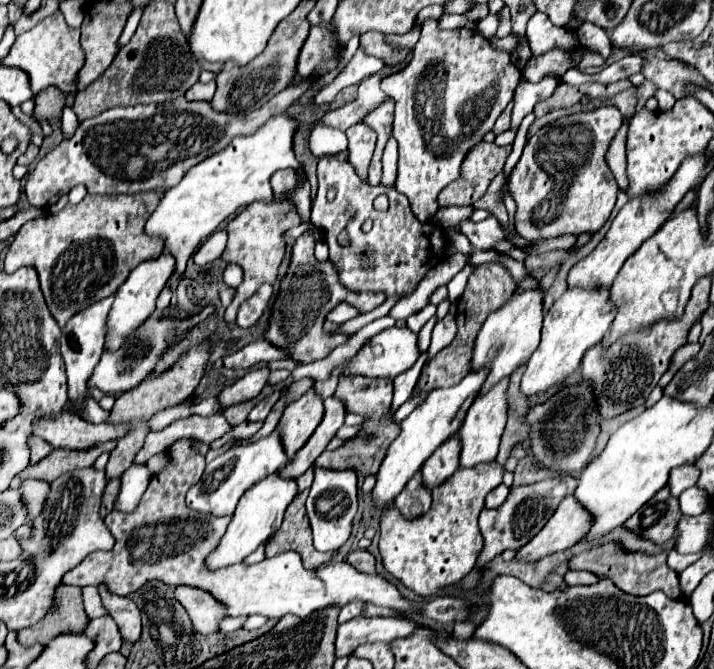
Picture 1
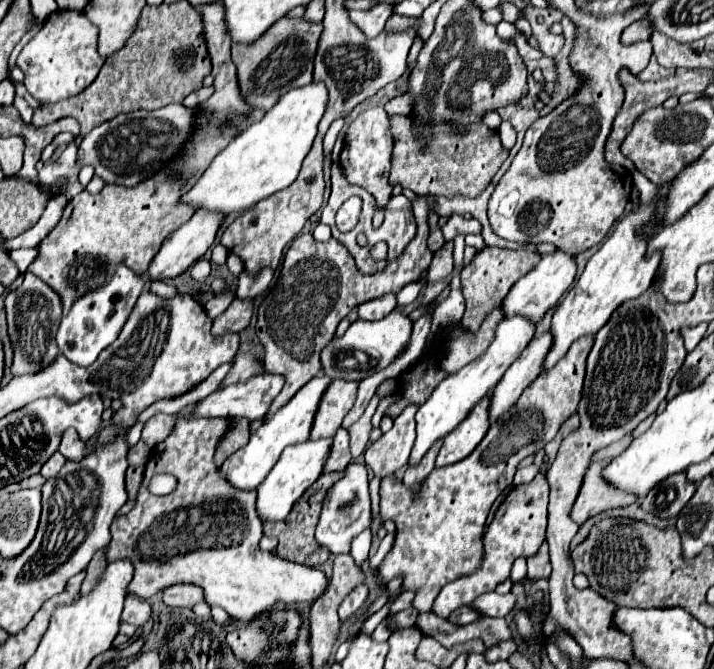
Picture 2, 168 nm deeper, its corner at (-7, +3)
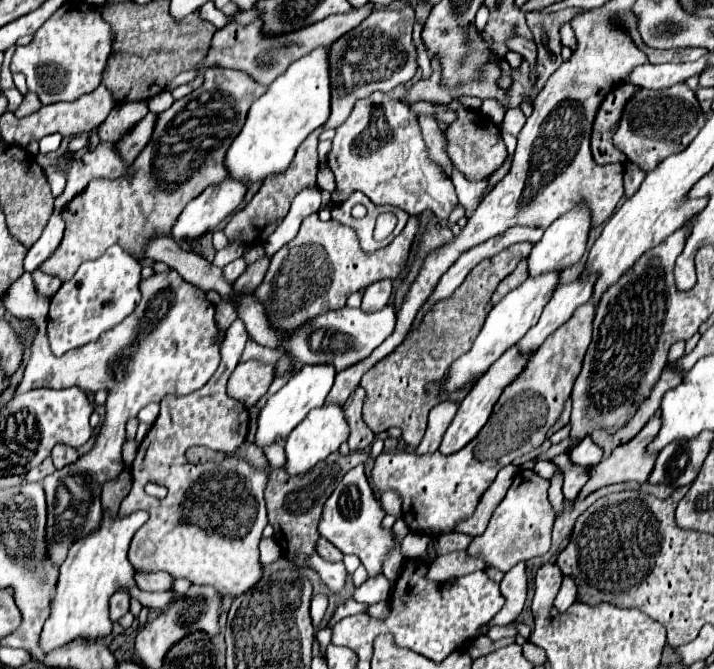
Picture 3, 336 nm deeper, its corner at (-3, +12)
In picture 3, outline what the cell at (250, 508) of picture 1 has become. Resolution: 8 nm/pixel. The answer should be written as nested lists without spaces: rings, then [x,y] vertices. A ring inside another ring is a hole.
[[[324,404],[320,408],[314,408],[310,416],[306,416],[294,432],[286,438],[286,466],[284,470],[290,474],[308,472],[312,466],[316,466],[320,460],[324,460],[328,454],[336,452],[342,442],[348,440],[350,428],[344,418],[344,406],[342,404]]]

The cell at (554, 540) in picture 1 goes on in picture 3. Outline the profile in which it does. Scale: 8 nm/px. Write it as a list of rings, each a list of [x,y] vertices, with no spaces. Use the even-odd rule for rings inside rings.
[[[656,412],[654,418],[640,430],[640,434],[634,436],[634,440],[630,440],[624,446],[618,446],[610,458],[606,458],[604,462],[592,468],[592,478],[584,484],[578,500],[586,498],[590,492],[608,484],[626,482],[626,480],[646,482],[658,456],[658,454],[650,454],[646,448],[658,436],[660,426],[662,426],[662,418],[660,412]]]

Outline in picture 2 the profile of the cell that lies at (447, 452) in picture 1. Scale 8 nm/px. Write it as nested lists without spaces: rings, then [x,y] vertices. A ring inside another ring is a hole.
[[[488,397],[486,401],[480,401],[476,405],[474,413],[470,413],[470,417],[466,417],[466,421],[462,421],[462,425],[458,425],[454,433],[450,433],[450,437],[444,437],[444,445],[436,457],[436,467],[454,465],[466,459],[476,449],[476,445],[484,439],[488,431],[486,405],[488,405]]]

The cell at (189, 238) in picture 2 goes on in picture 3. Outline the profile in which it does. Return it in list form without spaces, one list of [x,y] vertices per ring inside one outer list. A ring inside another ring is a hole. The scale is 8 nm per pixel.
[[[230,180],[206,188],[202,196],[194,198],[172,228],[176,240],[192,240],[208,230],[214,230],[226,216],[230,216],[244,200],[248,186],[242,180]]]

